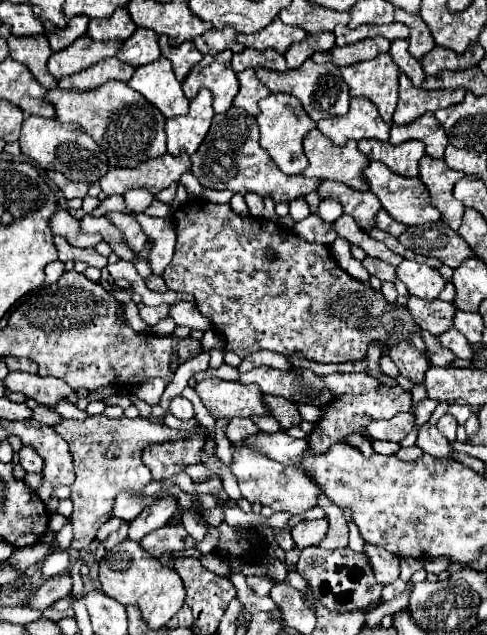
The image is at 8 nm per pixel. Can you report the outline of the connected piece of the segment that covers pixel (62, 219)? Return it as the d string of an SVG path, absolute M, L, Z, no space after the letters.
M59 208L59 210L51 216L49 226L51 226L51 230L53 230L55 234L67 238L71 244L75 244L75 240L81 238L79 220L73 218L73 216L71 216L67 210L63 210L63 208Z

